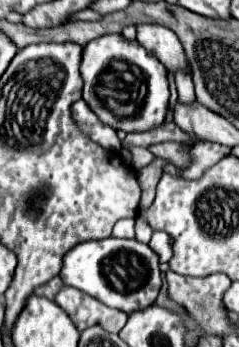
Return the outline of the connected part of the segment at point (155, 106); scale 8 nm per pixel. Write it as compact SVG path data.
M121 34L95 38L83 48L81 76L85 82L83 100L107 126L125 132L143 132L165 120L169 106L167 72L139 42L129 42Z

